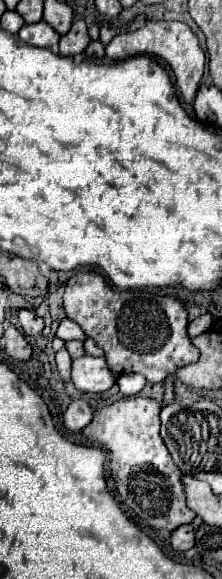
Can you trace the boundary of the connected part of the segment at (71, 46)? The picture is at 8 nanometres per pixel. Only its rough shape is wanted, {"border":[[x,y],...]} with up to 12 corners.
{"border":[[75,21],[59,41],[59,53],[71,57],[89,45],[85,21]]}

